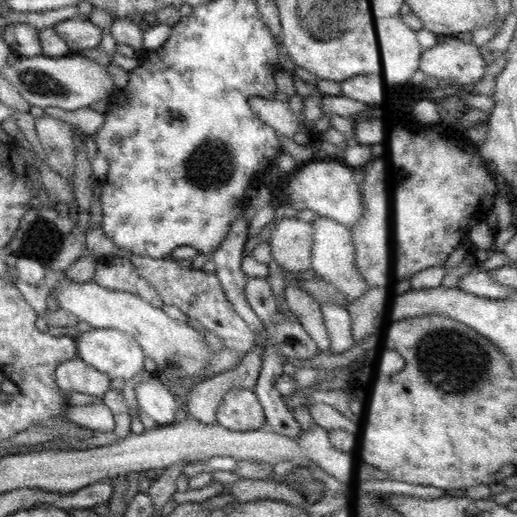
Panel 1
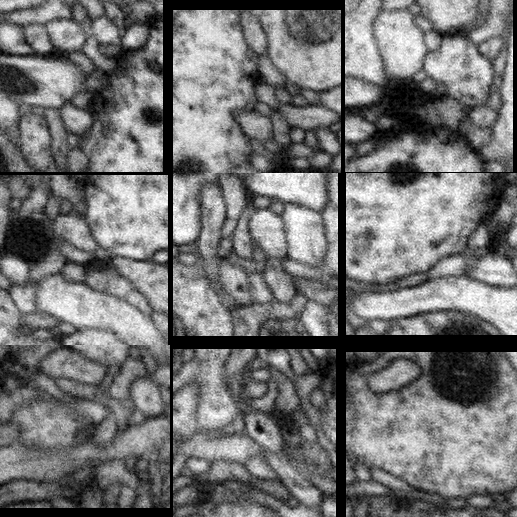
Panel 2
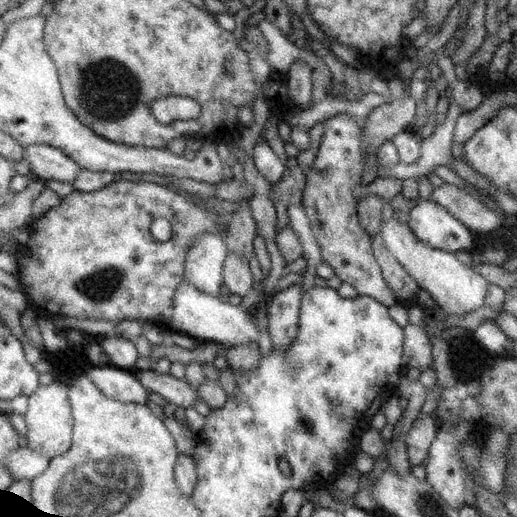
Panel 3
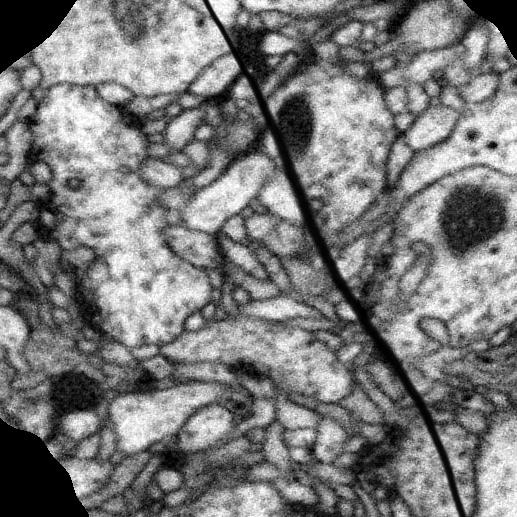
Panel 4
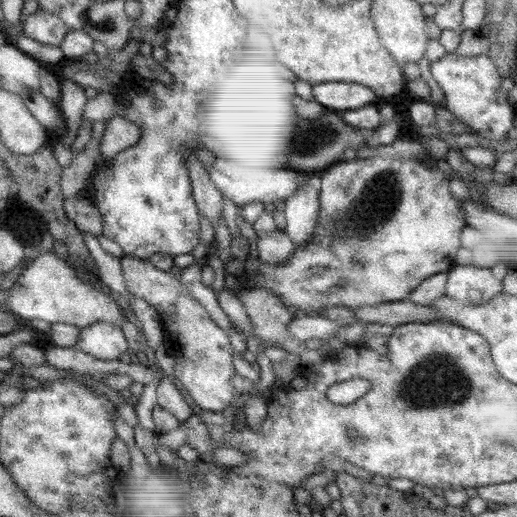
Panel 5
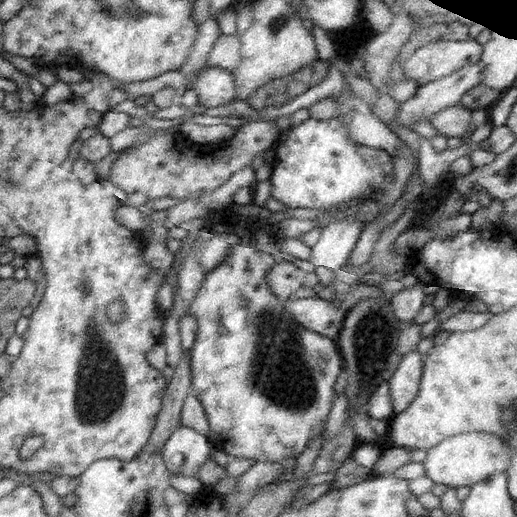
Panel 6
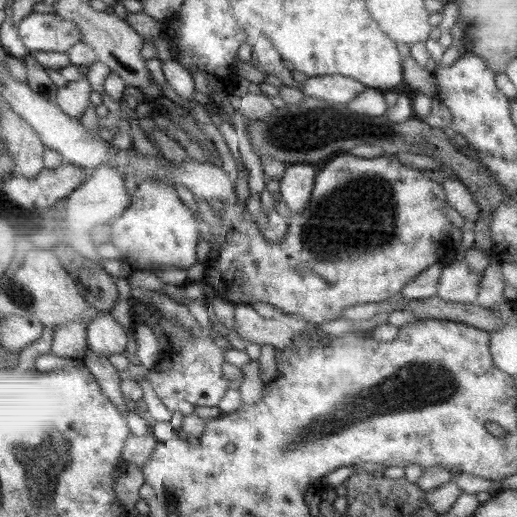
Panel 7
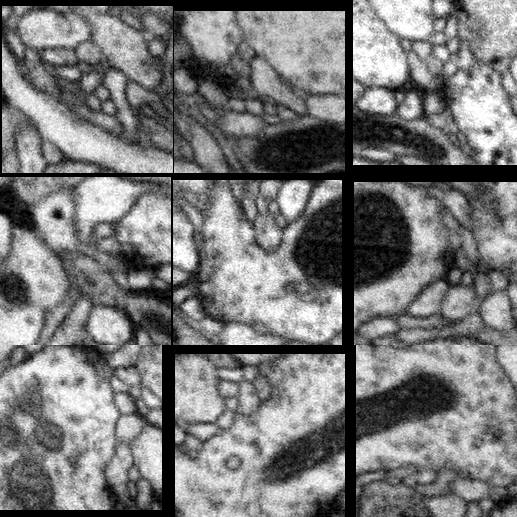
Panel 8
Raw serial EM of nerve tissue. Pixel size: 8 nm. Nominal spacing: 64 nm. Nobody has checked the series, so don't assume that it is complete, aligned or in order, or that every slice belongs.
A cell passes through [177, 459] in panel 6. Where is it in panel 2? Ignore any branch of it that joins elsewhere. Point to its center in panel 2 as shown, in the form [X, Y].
[496, 271]

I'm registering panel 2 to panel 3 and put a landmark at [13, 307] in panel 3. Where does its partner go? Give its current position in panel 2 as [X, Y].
[470, 132]

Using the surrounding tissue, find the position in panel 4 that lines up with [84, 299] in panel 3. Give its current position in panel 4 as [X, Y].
[295, 90]

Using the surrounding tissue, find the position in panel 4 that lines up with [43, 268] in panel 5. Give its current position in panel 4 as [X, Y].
[114, 410]

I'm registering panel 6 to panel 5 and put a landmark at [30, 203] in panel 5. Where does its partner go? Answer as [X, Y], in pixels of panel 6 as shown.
[361, 51]

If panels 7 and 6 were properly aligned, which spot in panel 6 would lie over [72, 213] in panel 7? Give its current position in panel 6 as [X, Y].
[348, 91]

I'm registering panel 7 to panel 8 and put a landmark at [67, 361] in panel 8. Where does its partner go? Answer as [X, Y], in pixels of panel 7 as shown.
[77, 377]

